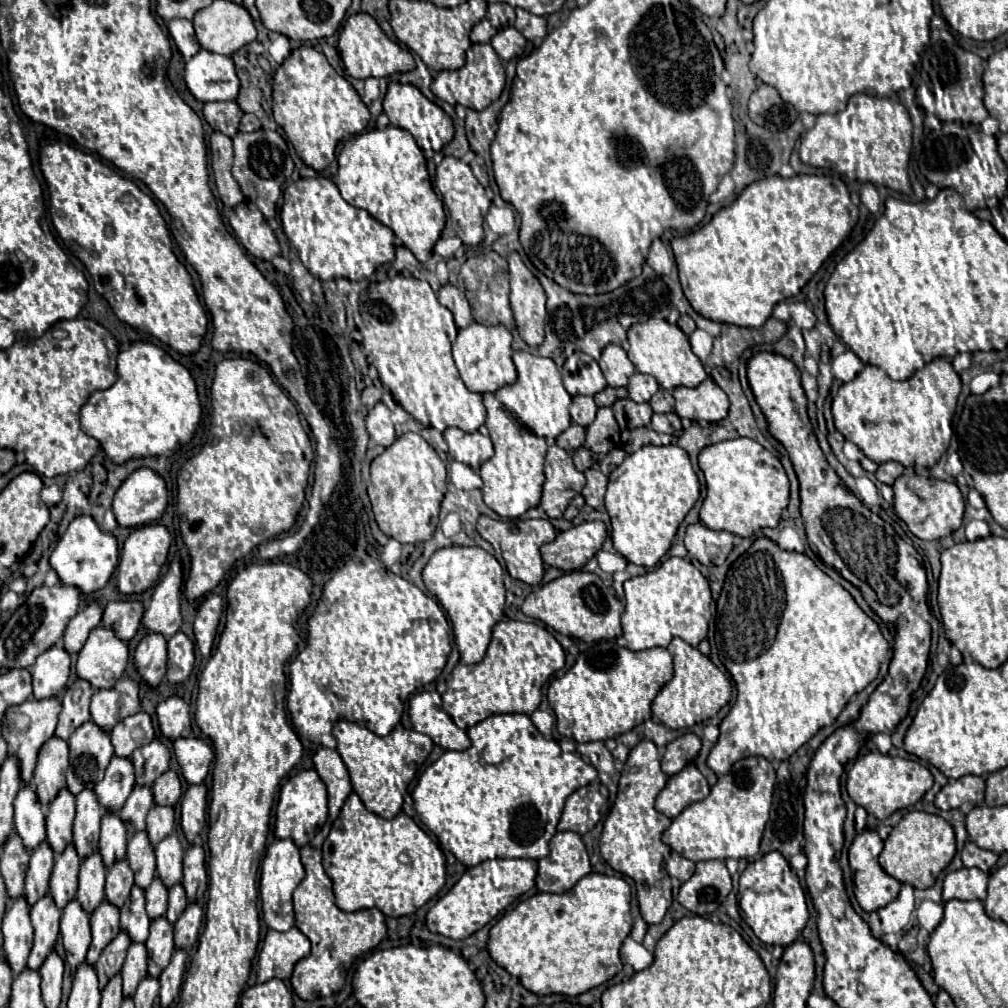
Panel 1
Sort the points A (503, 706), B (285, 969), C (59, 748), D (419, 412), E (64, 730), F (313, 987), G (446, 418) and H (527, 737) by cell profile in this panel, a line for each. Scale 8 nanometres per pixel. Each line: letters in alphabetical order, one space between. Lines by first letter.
A
B
C
D G
E
F
H

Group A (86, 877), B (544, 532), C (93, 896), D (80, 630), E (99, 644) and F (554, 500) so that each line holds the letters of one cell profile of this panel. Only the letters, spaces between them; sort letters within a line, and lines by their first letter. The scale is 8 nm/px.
A C
B
D
E
F

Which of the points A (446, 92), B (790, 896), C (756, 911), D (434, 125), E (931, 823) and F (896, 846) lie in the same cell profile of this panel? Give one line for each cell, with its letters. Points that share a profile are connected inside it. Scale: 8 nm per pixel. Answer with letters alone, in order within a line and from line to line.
A
B C
D
E F

